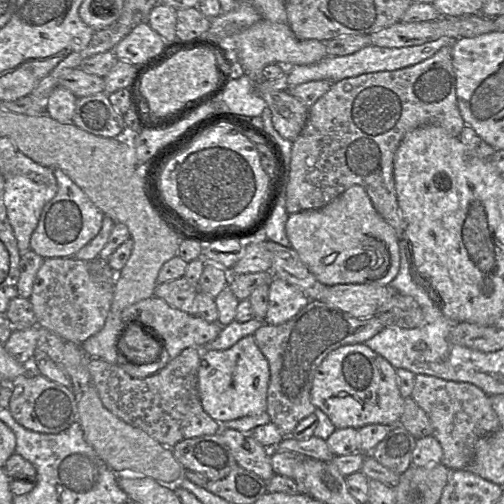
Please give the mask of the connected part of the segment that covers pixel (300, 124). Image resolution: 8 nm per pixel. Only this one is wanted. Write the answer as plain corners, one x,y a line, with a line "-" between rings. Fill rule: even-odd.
288,90
264,91
261,97
271,111
275,130
283,138
294,141
306,123
309,108

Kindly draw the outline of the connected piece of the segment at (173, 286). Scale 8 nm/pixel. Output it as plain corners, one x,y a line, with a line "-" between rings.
185,276
157,284
154,295
171,307
196,315
196,295
198,284
190,283

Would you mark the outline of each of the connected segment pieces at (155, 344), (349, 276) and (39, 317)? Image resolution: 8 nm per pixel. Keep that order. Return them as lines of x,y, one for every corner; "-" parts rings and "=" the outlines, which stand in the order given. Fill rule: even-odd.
144,326
144,330
132,328
124,329
123,335
118,342
118,348
123,355
135,364
149,364
158,360
164,348
164,341
149,326
-
151,333
157,337
157,341
149,335
=
359,185
349,187
320,209
289,214
285,231
291,248
325,286
390,286
399,272
399,240
394,229
375,210
366,190
=
74,257
44,259
29,297
37,326
76,344
82,344
103,328
113,299
113,283
94,281
89,262

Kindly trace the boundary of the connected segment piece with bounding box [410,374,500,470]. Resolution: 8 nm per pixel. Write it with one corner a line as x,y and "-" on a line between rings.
415,376
412,399
425,411
432,425
432,436
442,448
442,461
450,470
463,470
471,463
476,442
500,429
490,397
478,387
466,382
448,381
434,376

